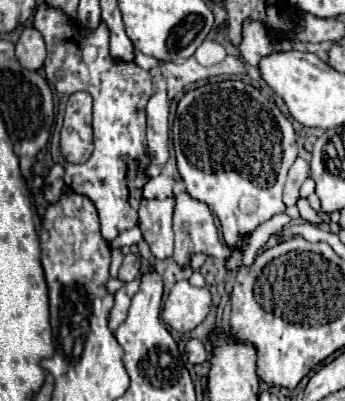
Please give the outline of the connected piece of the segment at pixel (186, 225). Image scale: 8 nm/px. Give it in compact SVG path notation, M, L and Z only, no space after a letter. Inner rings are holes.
M188 192L176 196L176 206L174 206L174 236L176 238L174 238L174 254L172 254L172 258L180 266L188 266L190 264L190 256L198 254L198 252L204 252L204 254L210 254L210 256L216 256L216 258L228 258L230 254L242 252L244 246L248 246L248 234L240 238L238 248L236 246L232 248L232 246L224 244L220 240L220 236L218 236L216 226L214 226L214 216L212 216L210 208L204 202L192 198Z

